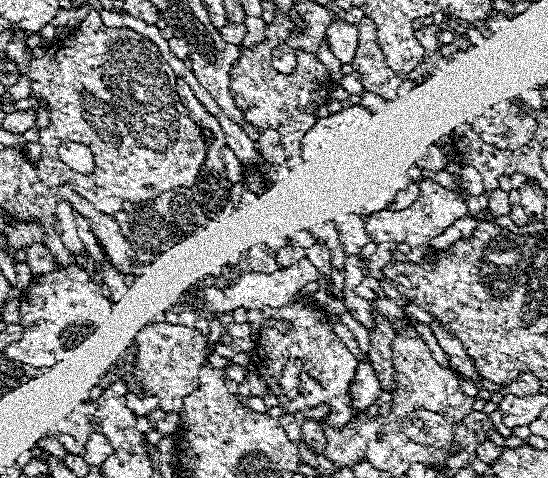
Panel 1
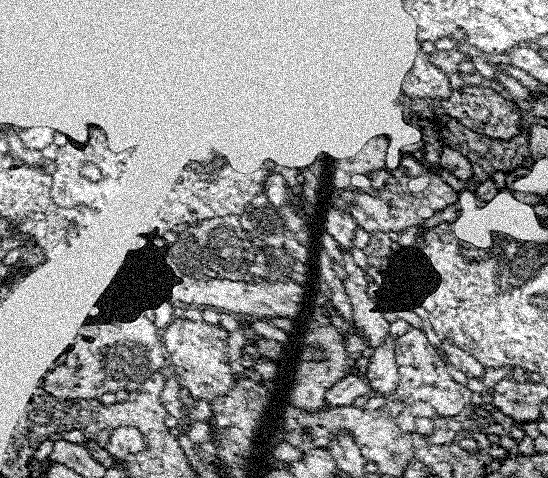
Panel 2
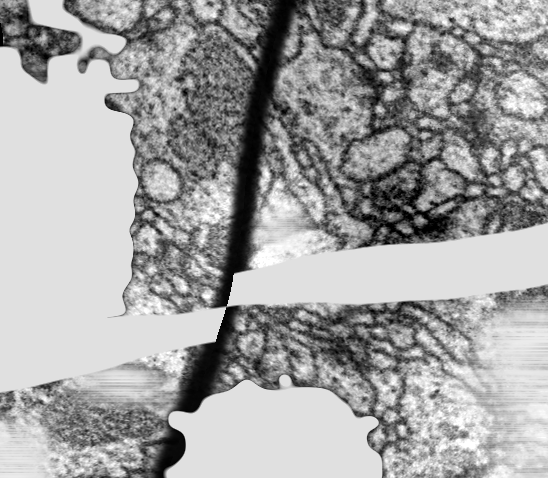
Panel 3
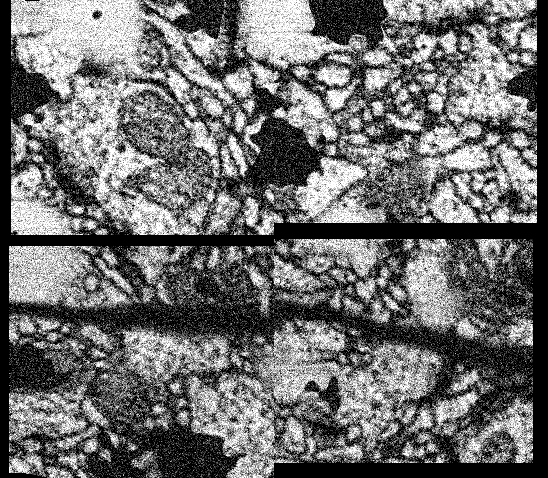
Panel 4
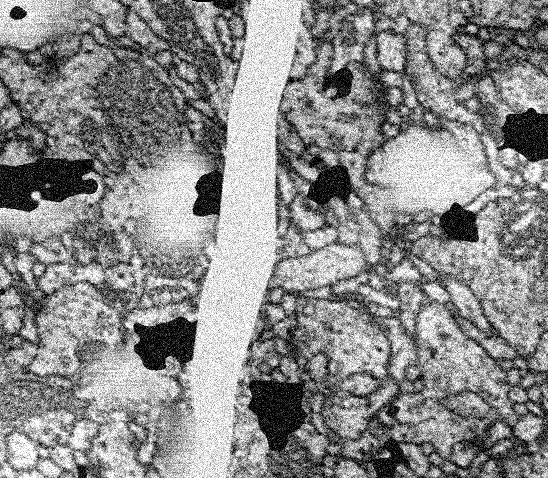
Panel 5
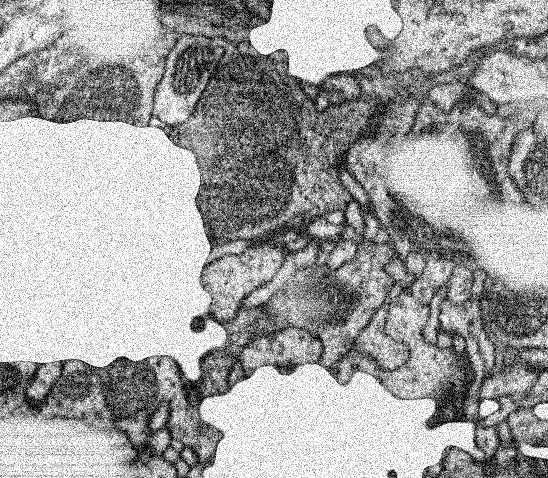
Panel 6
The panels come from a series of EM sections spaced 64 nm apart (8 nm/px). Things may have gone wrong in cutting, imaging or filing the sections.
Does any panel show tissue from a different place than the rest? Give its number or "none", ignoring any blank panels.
6

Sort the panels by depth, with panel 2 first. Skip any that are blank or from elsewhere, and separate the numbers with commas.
2, 1, 5, 3, 4

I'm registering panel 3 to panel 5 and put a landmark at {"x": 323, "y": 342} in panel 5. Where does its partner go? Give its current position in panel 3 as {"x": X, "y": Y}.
{"x": 294, "y": 370}

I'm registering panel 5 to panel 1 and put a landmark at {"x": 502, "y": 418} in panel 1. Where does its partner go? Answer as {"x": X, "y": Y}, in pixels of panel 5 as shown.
{"x": 541, "y": 392}

